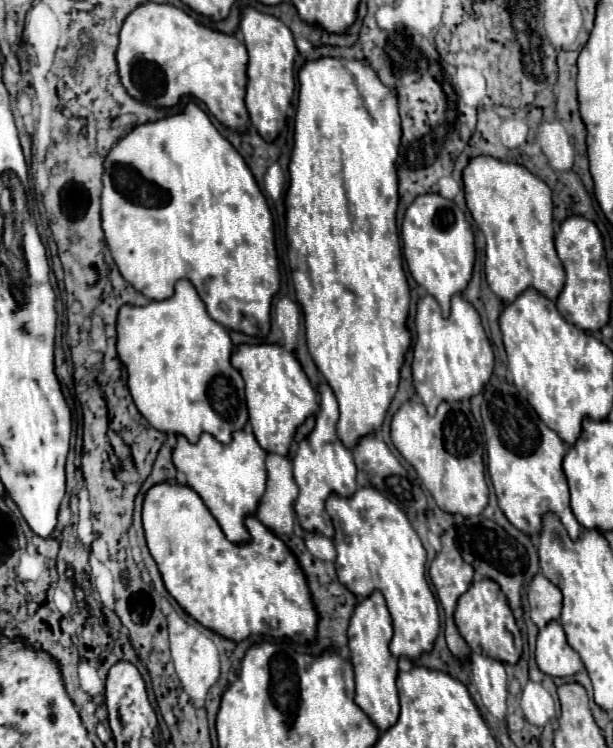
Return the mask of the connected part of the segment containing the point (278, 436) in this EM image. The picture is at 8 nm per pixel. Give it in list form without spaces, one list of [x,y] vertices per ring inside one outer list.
[[[242,344],[232,354],[232,366],[242,374],[246,384],[246,402],[256,440],[262,448],[266,448],[266,452],[288,456],[298,426],[320,408],[316,390],[312,388],[302,366],[292,352],[276,344]]]

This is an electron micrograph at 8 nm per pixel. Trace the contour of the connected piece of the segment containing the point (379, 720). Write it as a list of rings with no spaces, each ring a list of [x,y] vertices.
[[[372,592],[368,598],[364,598],[358,604],[354,616],[350,618],[348,648],[350,648],[350,662],[354,666],[354,676],[356,676],[356,704],[368,714],[368,718],[376,724],[380,732],[386,732],[390,726],[394,726],[400,716],[398,690],[396,690],[398,662],[388,650],[390,640],[392,640],[390,612],[386,608],[382,594]]]

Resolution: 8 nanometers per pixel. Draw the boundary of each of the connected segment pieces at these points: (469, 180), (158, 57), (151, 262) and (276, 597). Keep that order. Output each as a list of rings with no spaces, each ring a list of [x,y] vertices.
[[[478,156],[472,158],[470,164],[464,170],[464,192],[466,192],[466,204],[474,218],[474,222],[480,226],[480,230],[486,236],[486,282],[490,290],[508,302],[514,302],[526,288],[534,288],[544,298],[556,302],[558,294],[564,288],[564,268],[554,248],[554,228],[552,228],[552,192],[550,188],[536,178],[530,170],[518,164],[500,162],[490,156]]]
[[[146,2],[126,18],[116,60],[120,80],[132,98],[154,108],[174,108],[184,96],[192,96],[204,102],[218,122],[246,132],[250,122],[244,104],[248,54],[236,36],[206,28],[176,6]]]
[[[190,102],[182,114],[142,124],[120,138],[104,160],[102,180],[106,244],[128,284],[148,300],[166,300],[174,294],[174,284],[186,278],[224,328],[256,338],[268,336],[272,298],[280,288],[272,214],[250,168],[200,106]]]
[[[162,482],[148,490],[142,508],[142,522],[150,554],[158,564],[166,590],[198,624],[232,642],[242,642],[252,634],[264,634],[272,638],[292,638],[302,634],[308,642],[316,640],[320,616],[312,602],[306,574],[302,572],[294,552],[258,518],[246,518],[252,542],[232,544],[226,540],[218,522],[192,488],[180,486],[176,482]]]

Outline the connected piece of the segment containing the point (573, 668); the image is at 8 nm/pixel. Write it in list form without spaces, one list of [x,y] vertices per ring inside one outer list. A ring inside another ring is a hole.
[[[550,622],[538,632],[536,662],[544,674],[558,678],[566,678],[582,670],[582,660],[568,646],[560,622]]]

